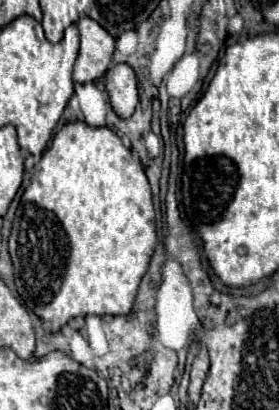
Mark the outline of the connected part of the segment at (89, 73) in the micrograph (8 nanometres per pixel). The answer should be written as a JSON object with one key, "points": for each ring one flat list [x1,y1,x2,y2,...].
{"points":[[78,19,80,53,74,64,74,81,90,83,104,77,114,55,114,37,94,19]]}

